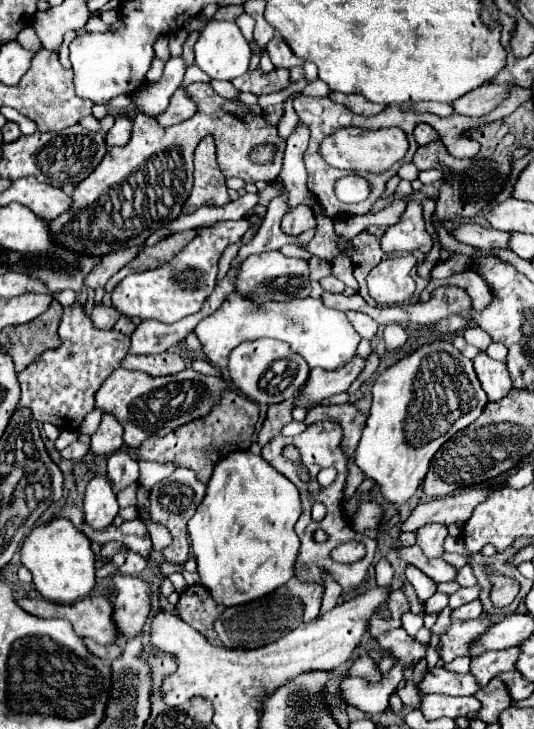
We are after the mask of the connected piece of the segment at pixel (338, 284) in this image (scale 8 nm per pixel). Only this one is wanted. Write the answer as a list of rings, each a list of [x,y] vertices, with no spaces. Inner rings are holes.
[[[329,275],[320,281],[321,286],[325,291],[333,292],[333,293],[343,293],[345,289],[345,285],[342,281],[334,277],[333,275]]]

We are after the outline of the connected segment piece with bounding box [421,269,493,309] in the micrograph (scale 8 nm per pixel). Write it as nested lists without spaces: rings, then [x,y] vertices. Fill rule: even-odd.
[[[467,269],[467,271],[463,271],[461,275],[453,275],[453,277],[449,277],[449,279],[445,279],[445,281],[429,283],[427,289],[421,293],[421,301],[427,301],[427,299],[431,297],[431,291],[433,291],[435,287],[441,287],[441,285],[455,285],[455,287],[465,289],[465,293],[471,297],[475,309],[485,309],[485,307],[491,303],[491,299],[493,299],[487,283],[485,283],[473,269]]]

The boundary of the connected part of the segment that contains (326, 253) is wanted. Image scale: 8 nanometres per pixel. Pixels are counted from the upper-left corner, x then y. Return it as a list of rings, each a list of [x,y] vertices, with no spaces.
[[[317,221],[317,227],[315,227],[315,237],[313,237],[313,241],[309,243],[309,247],[307,247],[307,251],[311,253],[311,255],[317,255],[317,257],[321,257],[321,259],[327,259],[327,261],[333,261],[337,255],[339,255],[339,247],[337,247],[337,243],[339,243],[339,237],[337,237],[337,233],[333,231],[333,221]]]

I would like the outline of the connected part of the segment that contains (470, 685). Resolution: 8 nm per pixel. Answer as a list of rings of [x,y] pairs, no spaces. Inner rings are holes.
[[[433,667],[427,669],[423,679],[419,681],[419,691],[421,693],[441,693],[441,695],[475,695],[479,685],[473,681],[473,677],[459,675],[459,673],[449,673],[443,667]]]

